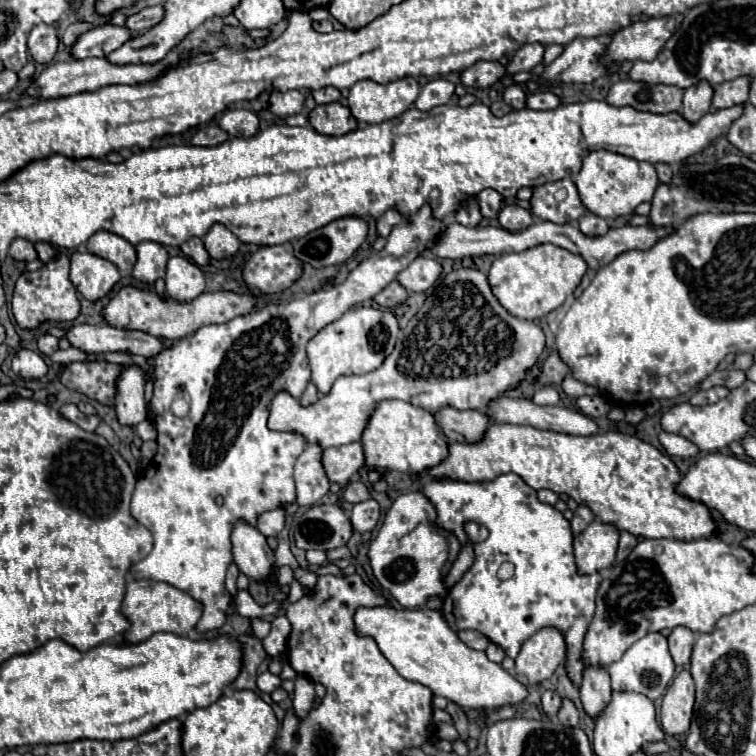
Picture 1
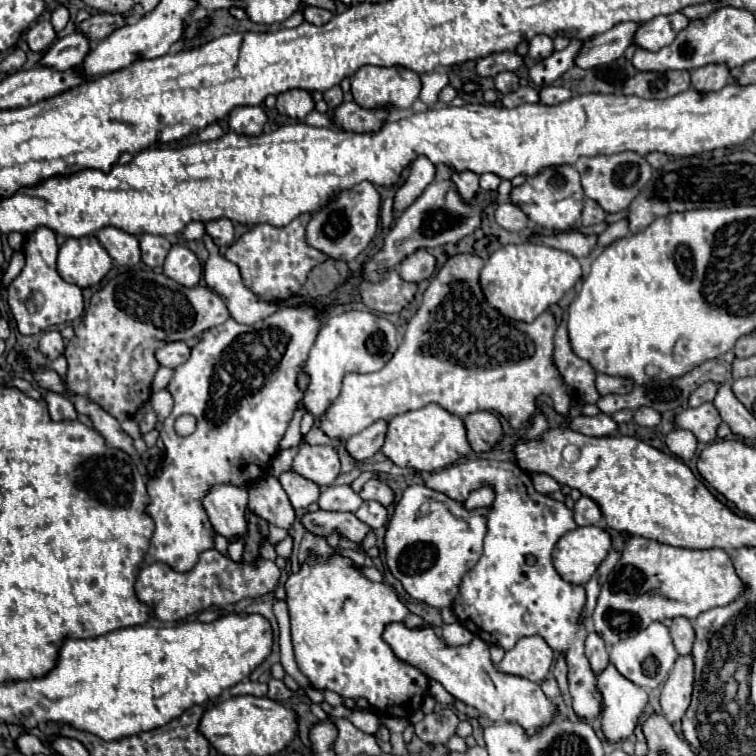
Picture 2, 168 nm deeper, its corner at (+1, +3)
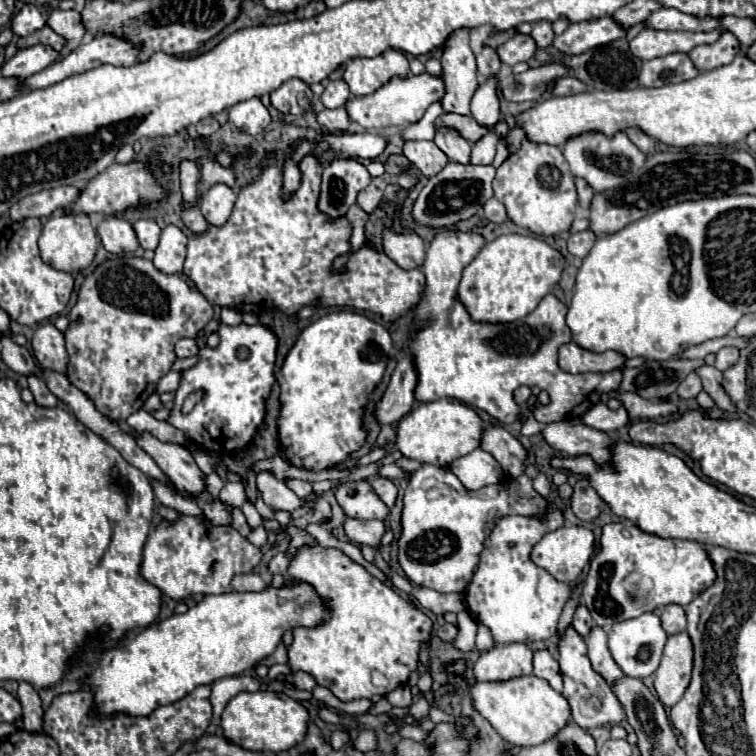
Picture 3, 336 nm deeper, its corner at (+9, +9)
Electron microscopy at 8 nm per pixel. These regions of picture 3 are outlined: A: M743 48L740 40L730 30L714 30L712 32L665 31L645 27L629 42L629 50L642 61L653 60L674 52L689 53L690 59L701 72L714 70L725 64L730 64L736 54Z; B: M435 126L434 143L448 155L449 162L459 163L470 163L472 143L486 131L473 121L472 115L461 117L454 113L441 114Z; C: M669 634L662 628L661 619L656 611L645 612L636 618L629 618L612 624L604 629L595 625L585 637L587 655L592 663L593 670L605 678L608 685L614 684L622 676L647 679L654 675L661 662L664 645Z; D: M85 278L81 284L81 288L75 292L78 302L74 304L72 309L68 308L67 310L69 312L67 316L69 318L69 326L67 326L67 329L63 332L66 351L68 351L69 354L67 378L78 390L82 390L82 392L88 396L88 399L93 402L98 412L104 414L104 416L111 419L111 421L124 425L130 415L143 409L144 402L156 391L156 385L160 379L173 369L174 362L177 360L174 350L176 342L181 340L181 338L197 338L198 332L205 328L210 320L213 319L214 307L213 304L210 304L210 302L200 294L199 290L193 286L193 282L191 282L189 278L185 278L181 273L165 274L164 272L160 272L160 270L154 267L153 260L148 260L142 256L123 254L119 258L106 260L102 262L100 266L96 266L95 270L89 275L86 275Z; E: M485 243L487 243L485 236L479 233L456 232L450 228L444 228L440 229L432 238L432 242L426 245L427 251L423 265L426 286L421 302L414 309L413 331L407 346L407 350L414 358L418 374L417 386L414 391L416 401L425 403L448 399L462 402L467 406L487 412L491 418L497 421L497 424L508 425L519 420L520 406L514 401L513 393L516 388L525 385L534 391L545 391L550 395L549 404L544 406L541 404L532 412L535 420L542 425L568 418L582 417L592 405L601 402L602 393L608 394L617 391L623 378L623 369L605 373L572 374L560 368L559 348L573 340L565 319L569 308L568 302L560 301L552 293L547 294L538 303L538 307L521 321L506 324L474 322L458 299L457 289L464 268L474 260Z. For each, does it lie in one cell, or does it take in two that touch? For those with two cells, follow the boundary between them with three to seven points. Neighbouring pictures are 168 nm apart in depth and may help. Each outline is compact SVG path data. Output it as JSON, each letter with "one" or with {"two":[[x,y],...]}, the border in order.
{"A":{"two":[[720,31],[719,35],[711,43],[696,45],[689,53]]},"B":{"two":[[437,128],[443,125],[453,126],[471,143]]},"C":{"two":[[606,629],[606,642],[611,657],[625,674]]},"D":"one","E":"one"}

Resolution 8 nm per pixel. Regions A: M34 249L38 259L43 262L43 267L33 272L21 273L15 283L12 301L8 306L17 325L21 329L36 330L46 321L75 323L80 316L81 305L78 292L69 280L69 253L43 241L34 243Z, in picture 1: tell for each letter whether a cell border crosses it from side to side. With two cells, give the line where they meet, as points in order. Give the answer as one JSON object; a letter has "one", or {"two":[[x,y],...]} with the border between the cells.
{"A":"one"}

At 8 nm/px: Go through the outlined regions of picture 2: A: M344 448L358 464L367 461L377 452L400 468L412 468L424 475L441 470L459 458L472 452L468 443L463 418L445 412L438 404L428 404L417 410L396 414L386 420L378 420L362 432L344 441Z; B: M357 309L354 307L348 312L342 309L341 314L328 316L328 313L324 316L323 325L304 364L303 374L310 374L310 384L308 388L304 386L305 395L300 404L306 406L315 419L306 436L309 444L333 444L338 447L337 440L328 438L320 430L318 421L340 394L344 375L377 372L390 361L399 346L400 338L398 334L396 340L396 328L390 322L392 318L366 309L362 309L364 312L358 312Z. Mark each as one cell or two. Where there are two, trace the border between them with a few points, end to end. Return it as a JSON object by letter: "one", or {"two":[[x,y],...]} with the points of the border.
{"A":{"two":[[387,421],[384,429],[384,440],[379,448],[380,450]]},"B":"one"}

